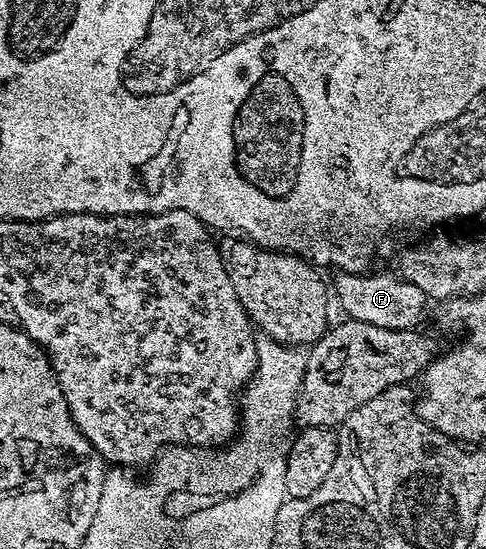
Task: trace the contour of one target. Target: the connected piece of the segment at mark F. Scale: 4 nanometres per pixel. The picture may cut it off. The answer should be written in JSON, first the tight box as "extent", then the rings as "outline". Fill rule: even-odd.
{"extent":[333,273,429,331],"outline":[[[339,273],[336,274],[333,291],[339,294],[339,303],[347,310],[346,314],[357,321],[365,321],[369,325],[377,325],[381,329],[393,329],[394,331],[409,331],[418,328],[423,319],[423,310],[429,304],[429,297],[421,289],[417,289],[411,283],[404,283],[398,274],[371,275],[372,273]]]}

